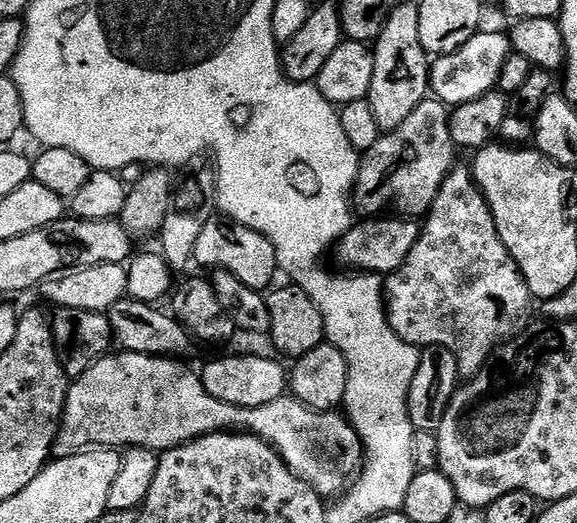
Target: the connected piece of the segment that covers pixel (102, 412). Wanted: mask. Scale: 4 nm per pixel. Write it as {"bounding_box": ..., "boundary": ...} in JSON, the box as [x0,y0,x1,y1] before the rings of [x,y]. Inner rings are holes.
{"bounding_box":[63,353,365,501],"boundary":[[[111,353],[107,358],[97,361],[97,365],[93,365],[82,377],[74,380],[70,384],[67,393],[67,407],[63,411],[63,420],[66,421],[67,427],[73,433],[73,439],[76,439],[83,449],[130,449],[133,447],[147,447],[150,451],[162,453],[171,447],[180,447],[183,443],[190,442],[191,439],[199,439],[202,435],[212,435],[215,431],[234,431],[236,433],[250,433],[256,435],[257,438],[263,439],[266,443],[279,454],[288,469],[297,477],[301,477],[301,481],[305,481],[315,490],[316,493],[322,495],[324,500],[331,501],[343,494],[348,487],[354,483],[359,476],[359,472],[363,469],[363,460],[365,452],[363,450],[363,439],[355,431],[355,427],[349,422],[346,414],[336,413],[334,411],[314,411],[305,405],[301,405],[293,397],[284,397],[277,401],[269,401],[269,405],[261,405],[260,407],[238,407],[237,405],[229,405],[217,401],[217,397],[213,397],[205,389],[202,378],[198,374],[195,375],[187,367],[182,367],[182,362],[174,359],[158,359],[152,355],[138,355],[137,353]]]}

